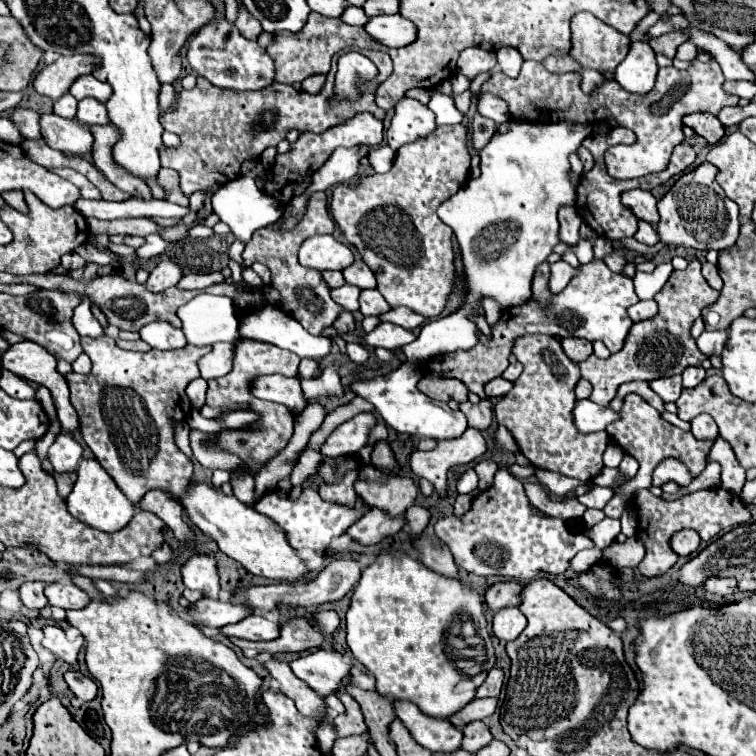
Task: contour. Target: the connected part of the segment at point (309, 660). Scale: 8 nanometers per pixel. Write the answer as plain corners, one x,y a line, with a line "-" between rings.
316,650
290,662
292,672
320,696
338,690
338,682
350,674
350,664
336,650

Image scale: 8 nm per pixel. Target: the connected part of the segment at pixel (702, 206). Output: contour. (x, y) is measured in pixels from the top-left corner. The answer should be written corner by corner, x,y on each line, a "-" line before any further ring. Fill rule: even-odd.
702,162
692,172
680,176
666,196
658,202
660,222
656,232
666,248
694,248
694,250
726,250
736,244
740,232
738,206
728,200
720,184
716,182
718,170
710,162

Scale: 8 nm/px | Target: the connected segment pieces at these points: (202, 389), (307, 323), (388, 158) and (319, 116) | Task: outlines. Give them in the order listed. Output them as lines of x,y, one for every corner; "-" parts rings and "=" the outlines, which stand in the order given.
204,378
192,380
186,388
186,396
196,410
200,410
204,406
204,394
206,394
206,380
=
314,192
310,202
308,202
308,210
304,214
304,218
300,220
300,224
290,230
290,232
278,232
272,226
260,228
256,230
256,234
252,236
252,240
246,244
244,248
244,264
250,266
252,262
262,262
270,268
272,274
272,286
278,290
280,294
280,302
278,308
284,310
286,314
290,314
292,318
296,318
310,334
322,334
324,328
332,326
334,320
340,316
342,308
330,298
330,288
326,286
326,282
322,280
322,274
318,270
310,270
304,268
298,262
298,248
300,244
316,234
332,234
334,232
334,222
328,216
328,208
326,208
326,194
324,192
=
384,144
384,146
372,148
368,158
370,158
370,164
376,172
388,172
392,168
392,160
396,158
396,152
388,144
=
338,54
332,58
332,70
318,94
294,90
286,84
272,84
264,90
246,92
216,90
212,82
198,76
196,88
180,92
176,112
168,110
160,118
164,130
178,134
182,140
178,148
160,148
162,166
180,172
180,188
186,196
196,190
216,192
224,182
240,176
240,164
244,160
260,156
268,146
278,146
288,130
320,134
350,118
350,106
346,102
330,106
338,58

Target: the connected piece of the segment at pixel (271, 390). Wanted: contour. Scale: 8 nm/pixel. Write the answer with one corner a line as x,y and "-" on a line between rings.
282,374
258,376
252,384
252,392
254,392
256,398
288,406
294,414
302,412
308,404
306,398
304,398
300,380
288,378
288,376
282,376

